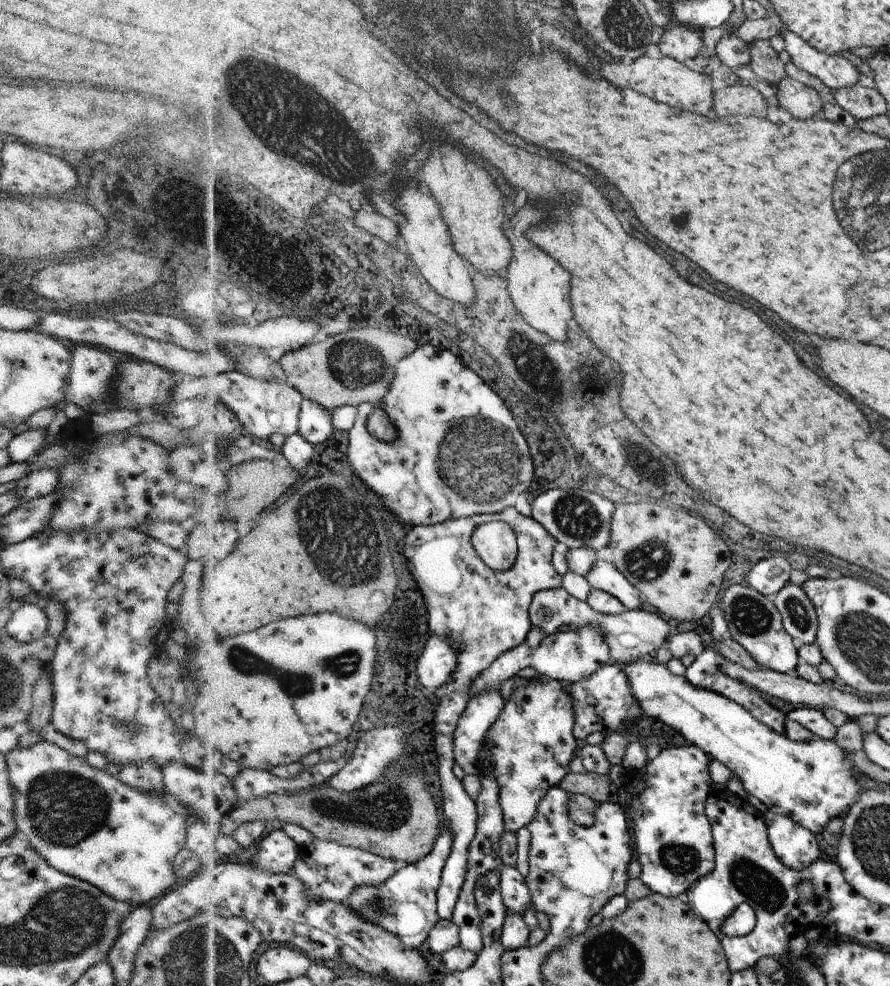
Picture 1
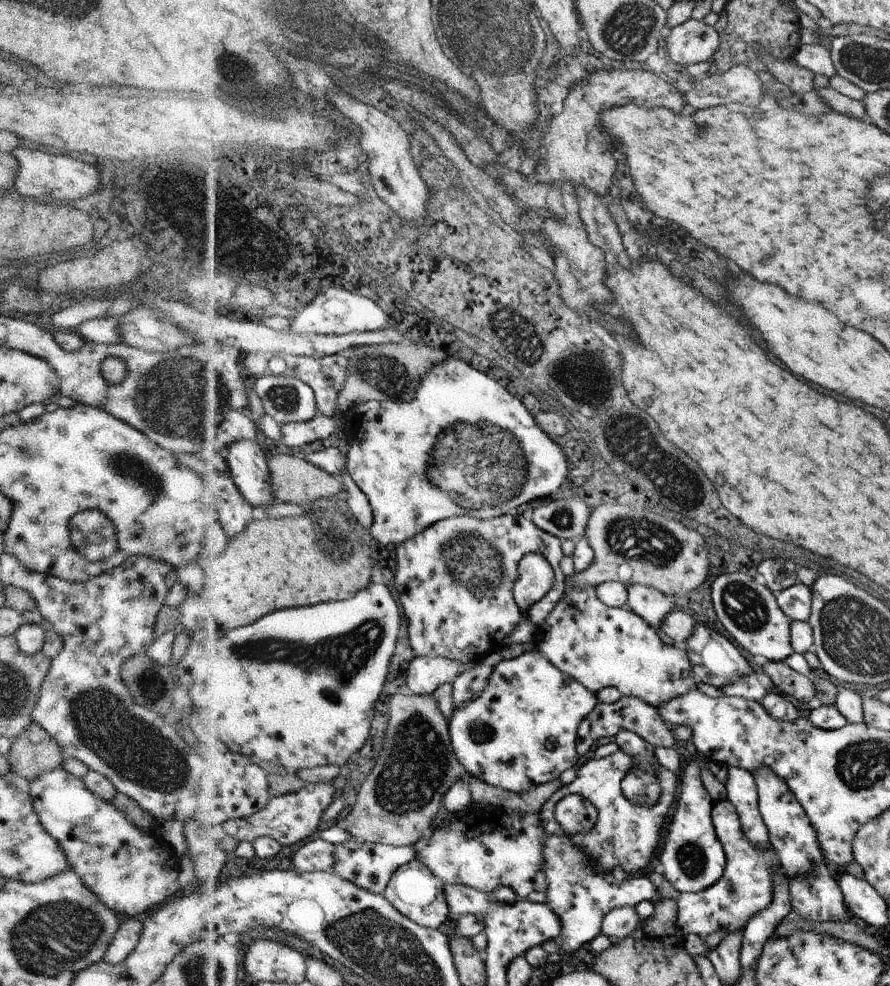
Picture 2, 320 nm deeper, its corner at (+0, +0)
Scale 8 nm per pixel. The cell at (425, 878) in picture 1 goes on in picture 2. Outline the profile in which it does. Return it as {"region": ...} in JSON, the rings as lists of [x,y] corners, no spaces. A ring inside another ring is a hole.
{"region":[[[416,859],[402,866],[390,882],[385,896],[411,920],[418,922],[421,926],[432,929],[444,929],[450,918],[450,904],[446,893],[447,883],[438,877],[434,870],[422,860]]]}

